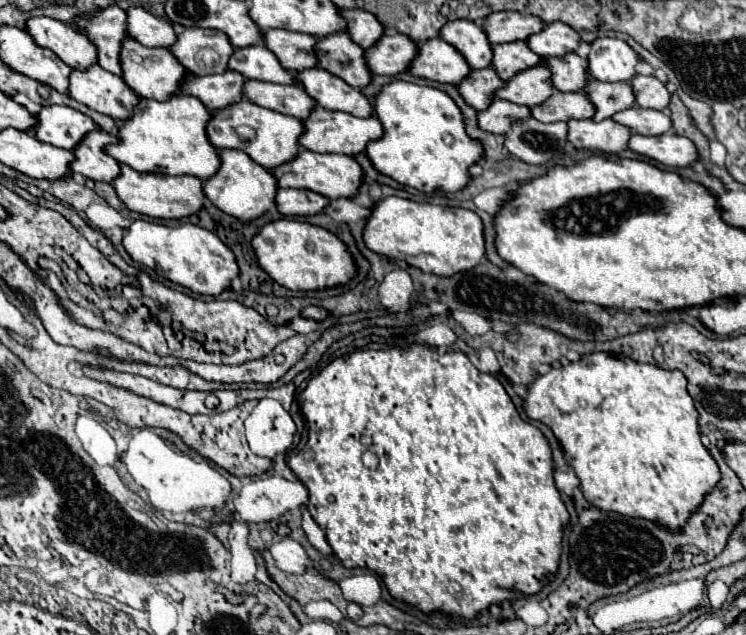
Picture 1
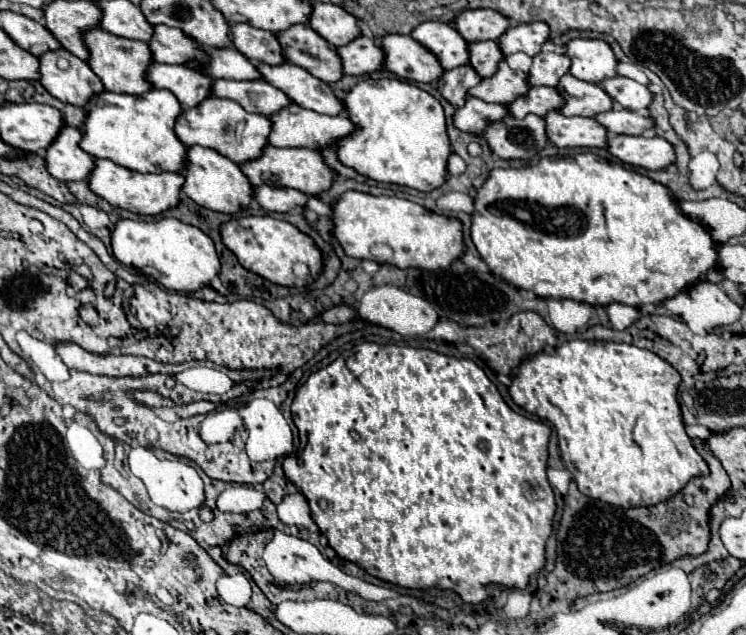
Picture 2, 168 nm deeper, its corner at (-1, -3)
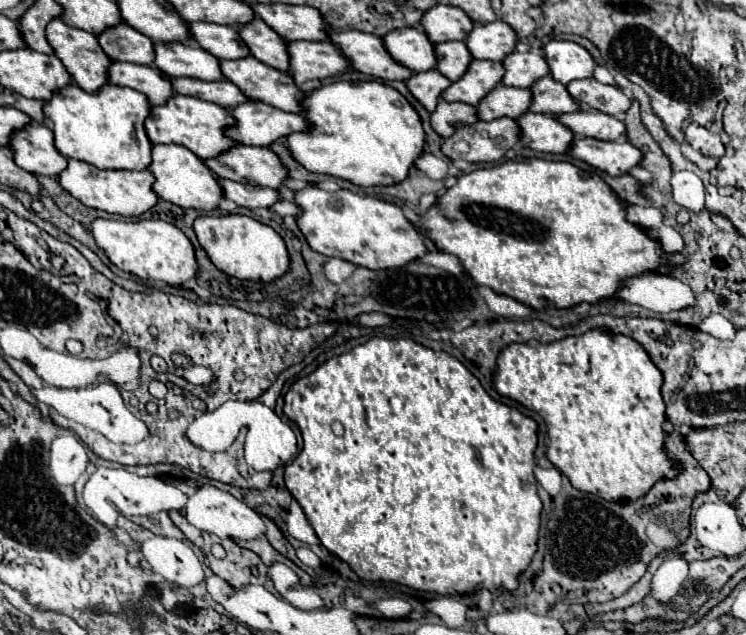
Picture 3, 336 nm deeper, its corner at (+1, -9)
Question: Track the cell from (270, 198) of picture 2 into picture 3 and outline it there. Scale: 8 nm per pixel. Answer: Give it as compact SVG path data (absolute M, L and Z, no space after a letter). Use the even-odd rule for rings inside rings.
M216 178L222 194L226 200L236 202L244 208L270 208L274 202L278 202L278 192L264 186L252 186L252 184L240 184L234 180Z

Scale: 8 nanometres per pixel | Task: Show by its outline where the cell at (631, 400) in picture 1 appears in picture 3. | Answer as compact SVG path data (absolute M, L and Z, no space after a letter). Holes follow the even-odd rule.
M588 330L580 336L566 336L550 344L508 344L498 354L498 372L492 384L498 394L520 402L528 410L532 408L546 422L550 438L546 458L582 492L612 502L626 502L646 494L660 478L674 478L678 474L676 464L664 450L666 432L662 430L662 422L666 414L660 396L662 372L630 336L612 334L608 330Z

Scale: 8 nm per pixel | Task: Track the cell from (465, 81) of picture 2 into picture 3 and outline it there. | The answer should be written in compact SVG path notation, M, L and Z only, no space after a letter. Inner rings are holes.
M428 70L428 72L418 72L414 76L410 76L406 80L406 86L410 90L410 94L428 110L432 112L440 100L440 94L444 88L448 88L452 82L448 78L444 78L442 74L438 74L436 70Z

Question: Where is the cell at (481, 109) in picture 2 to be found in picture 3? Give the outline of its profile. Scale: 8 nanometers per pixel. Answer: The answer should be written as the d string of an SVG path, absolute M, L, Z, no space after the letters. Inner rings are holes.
M440 102L436 110L430 114L430 126L442 136L450 136L456 124L474 124L476 122L476 108L470 104L460 102Z

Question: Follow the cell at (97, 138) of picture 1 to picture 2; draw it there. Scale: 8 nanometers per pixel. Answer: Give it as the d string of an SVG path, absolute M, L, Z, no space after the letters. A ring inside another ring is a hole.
M64 126L58 138L46 152L48 172L62 182L78 182L88 180L90 170L94 170L94 158L86 154L78 142L82 140L82 132L72 126Z

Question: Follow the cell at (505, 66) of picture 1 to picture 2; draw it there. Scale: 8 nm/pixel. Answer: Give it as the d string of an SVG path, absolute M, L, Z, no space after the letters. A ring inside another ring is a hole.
M472 42L470 44L470 66L482 76L490 78L494 70L498 70L498 62L506 60L502 50L498 50L498 42Z

